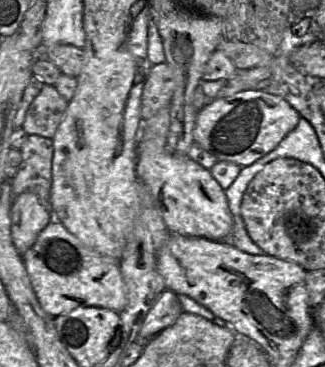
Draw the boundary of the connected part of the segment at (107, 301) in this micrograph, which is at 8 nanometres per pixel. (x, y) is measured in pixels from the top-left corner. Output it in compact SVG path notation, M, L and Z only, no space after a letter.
M55 218L40 232L22 260L41 307L53 317L81 306L107 308L118 313L126 306L119 260L89 249Z

